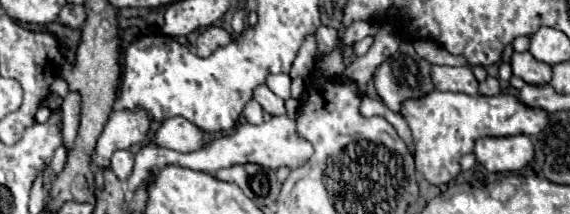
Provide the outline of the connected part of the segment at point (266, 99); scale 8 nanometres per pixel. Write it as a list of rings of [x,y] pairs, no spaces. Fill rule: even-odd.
[[[265,84],[257,86],[255,92],[253,92],[253,98],[263,106],[265,112],[269,112],[271,116],[279,116],[279,114],[285,114],[285,106],[283,106],[283,98],[275,96]]]

